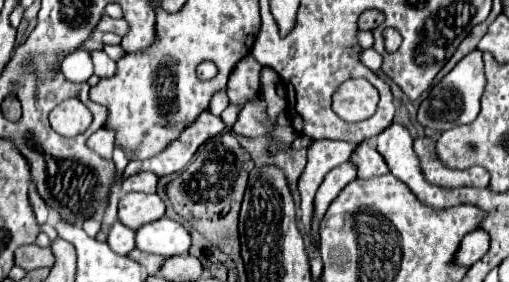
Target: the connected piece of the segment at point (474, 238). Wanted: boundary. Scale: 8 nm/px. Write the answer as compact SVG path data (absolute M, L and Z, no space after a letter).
M473 230L471 234L467 234L461 242L461 248L455 256L455 260L461 264L461 266L471 266L475 264L487 250L489 250L489 244L491 244L491 238L487 234L487 230Z

